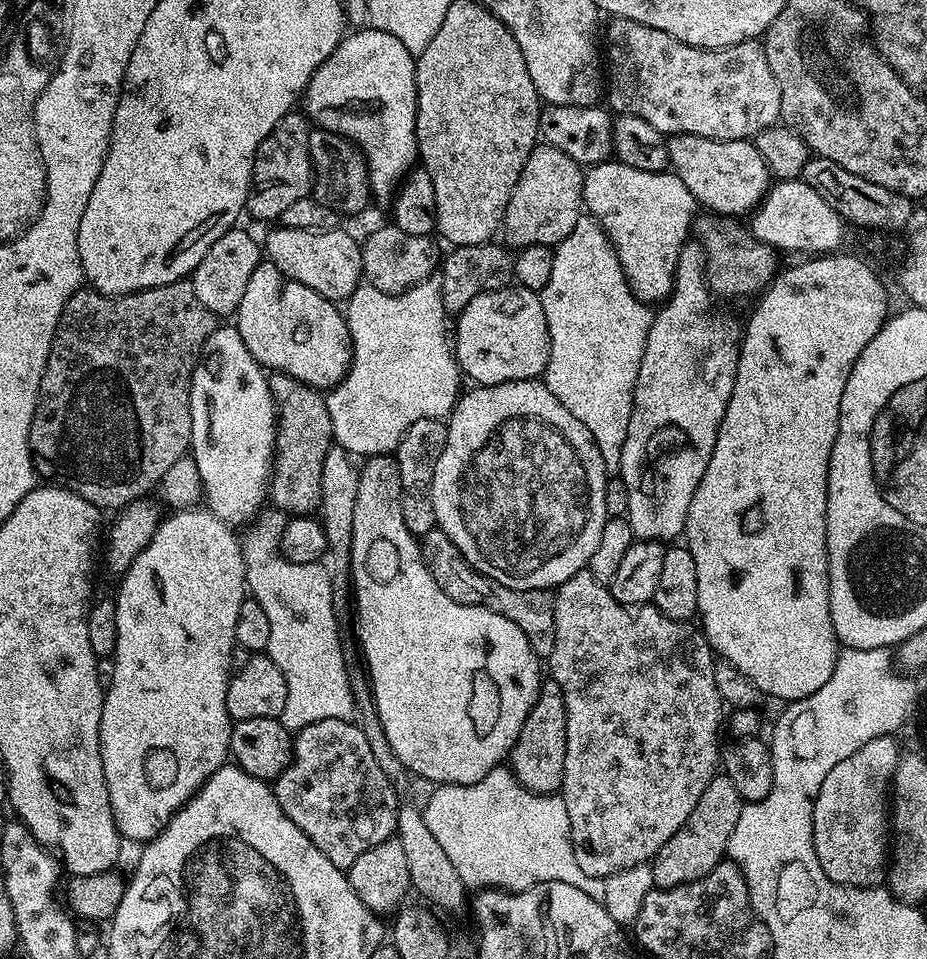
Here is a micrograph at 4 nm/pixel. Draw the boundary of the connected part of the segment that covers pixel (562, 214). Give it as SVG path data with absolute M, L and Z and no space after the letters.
M540 142L532 149L530 158L526 158L526 166L514 186L514 194L510 194L510 202L506 206L502 236L513 249L529 248L535 244L555 246L561 244L574 230L578 218L585 211L584 206L584 173L585 169L570 154L562 154L562 150L554 150L554 146Z

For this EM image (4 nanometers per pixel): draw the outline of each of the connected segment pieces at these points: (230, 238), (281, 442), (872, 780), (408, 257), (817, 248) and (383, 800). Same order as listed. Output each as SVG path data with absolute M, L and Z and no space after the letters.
M237 226L230 229L222 238L206 250L202 262L190 274L194 294L198 294L198 299L206 310L210 310L218 318L235 317L238 306L242 302L242 294L246 291L247 284L250 283L250 274L262 263L262 244L259 239L255 240L248 232L243 232L243 227Z
M272 372L268 376L268 385L276 399L278 413L270 500L285 514L306 516L319 509L322 498L322 462L326 462L326 454L334 447L328 401L321 389L311 388L306 382L285 372Z
M879 736L870 742L866 742L866 746L862 746L862 750L854 750L854 754L850 754L850 758L842 758L842 762L838 762L838 766L834 766L834 770L830 770L830 774L826 774L818 794L812 799L814 850L818 854L818 862L826 874L826 878L830 878L830 882L844 884L847 888L874 888L885 883L886 865L890 860L890 789L892 787L892 775L896 772L896 767L902 755L902 749L894 741L895 739L892 736Z
M394 223L385 224L385 228L376 228L368 237L363 237L360 245L363 279L372 288L382 290L386 294L398 294L410 290L418 282L433 275L441 263L442 252L436 249L432 236L406 234L406 230L398 230Z
M803 179L781 180L773 183L760 207L751 213L750 231L763 244L784 252L832 254L844 240L846 221L840 217Z
M326 718L299 729L292 741L292 761L274 782L282 814L314 842L334 866L347 869L366 850L396 835L401 797L382 774L359 723Z

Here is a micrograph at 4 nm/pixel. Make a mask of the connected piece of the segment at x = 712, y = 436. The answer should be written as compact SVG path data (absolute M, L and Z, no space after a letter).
M698 242L682 246L678 254L676 285L672 287L672 295L659 305L660 312L658 308L653 315L650 334L646 338L646 350L638 370L638 382L634 386L634 406L618 473L619 479L626 482L626 519L636 540L672 542L676 535L679 537L683 533L694 490L698 490L698 482L702 482L702 474L706 474L726 406L734 394L742 324L716 305L717 297L708 287L708 276L704 272L706 264L704 248Z

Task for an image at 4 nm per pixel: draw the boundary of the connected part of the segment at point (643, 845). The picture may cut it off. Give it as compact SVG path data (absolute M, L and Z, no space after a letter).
M585 570L574 574L574 578L566 578L566 582L562 582L560 587L554 592L554 630L556 637L554 638L554 650L546 657L546 668L550 671L550 679L558 682L558 686L562 690L562 694L566 698L566 766L564 767L564 781L559 790L559 795L563 796L566 802L566 810L570 818L570 834L572 835L572 845L574 846L574 858L578 858L578 866L582 866L582 870L586 870L586 874L591 876L599 876L601 878L614 874L618 870L626 870L630 866L638 866L639 864L649 863L657 854L658 850L662 850L662 846L666 846L666 842L670 838L674 838L674 834L678 834L678 826L682 826L682 822L686 822L686 818L690 818L690 810L694 810L694 806L698 806L698 798L702 798L702 790L706 790L706 786L710 786L710 782L718 774L718 765L722 760L722 739L720 740L720 728L722 732L722 721L725 719L726 709L725 701L718 694L718 686L714 686L714 666L717 661L714 659L712 648L708 645L708 639L704 637L703 631L695 623L686 620L675 620L674 618L666 618L666 614L662 614L656 608L655 604L620 604L610 594L610 590L606 584L598 582L592 573Z

